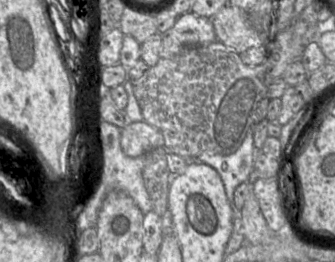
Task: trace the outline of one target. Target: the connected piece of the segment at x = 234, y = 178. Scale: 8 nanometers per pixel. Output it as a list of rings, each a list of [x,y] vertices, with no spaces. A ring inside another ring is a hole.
[[[249,131],[243,140],[241,146],[238,148],[238,150],[228,156],[222,156],[215,153],[202,153],[197,157],[197,160],[209,165],[213,169],[215,169],[218,174],[220,175],[222,182],[224,184],[225,193],[228,199],[228,202],[231,206],[235,206],[234,204],[234,191],[237,186],[239,186],[241,183],[249,181],[251,183],[255,182],[254,178],[254,162],[255,158],[258,155],[258,150],[255,147],[254,140],[253,140],[253,131]]]

